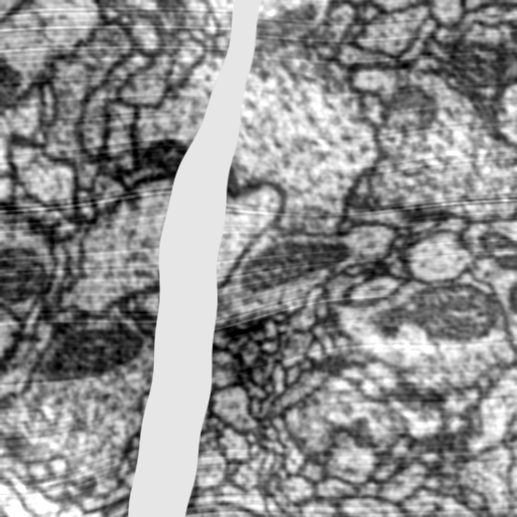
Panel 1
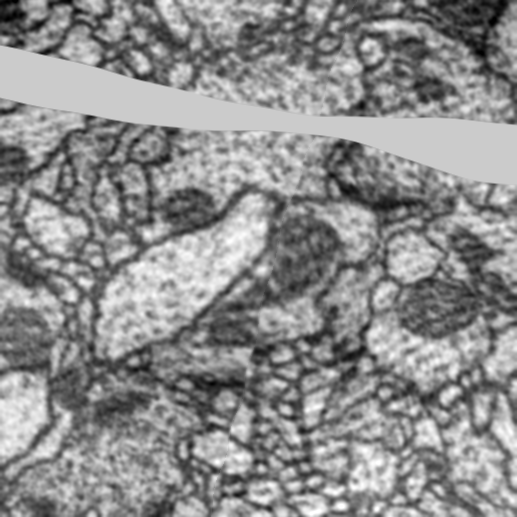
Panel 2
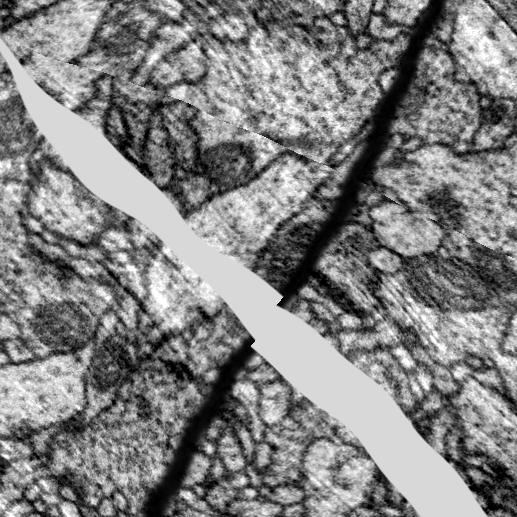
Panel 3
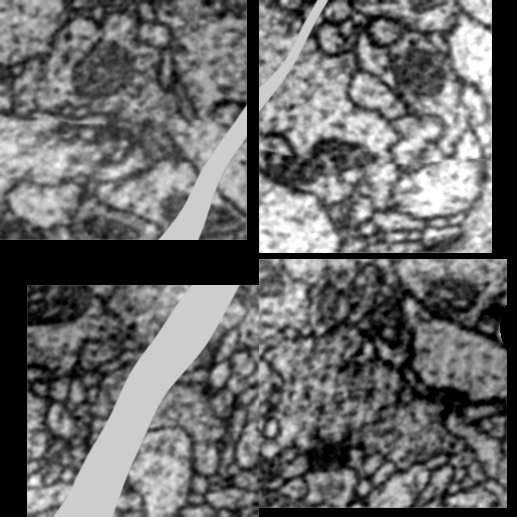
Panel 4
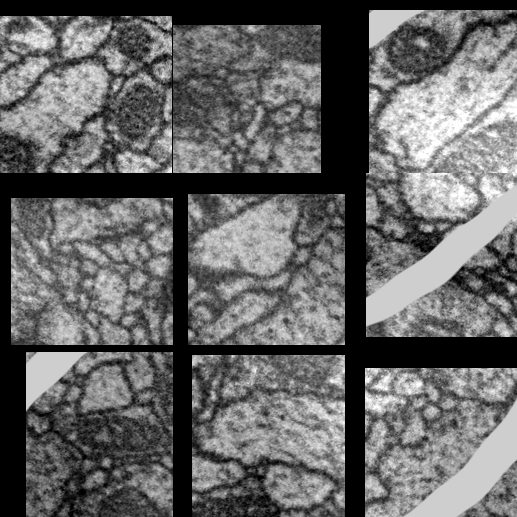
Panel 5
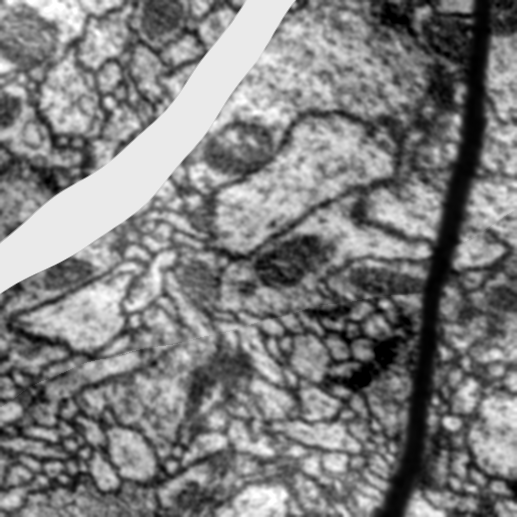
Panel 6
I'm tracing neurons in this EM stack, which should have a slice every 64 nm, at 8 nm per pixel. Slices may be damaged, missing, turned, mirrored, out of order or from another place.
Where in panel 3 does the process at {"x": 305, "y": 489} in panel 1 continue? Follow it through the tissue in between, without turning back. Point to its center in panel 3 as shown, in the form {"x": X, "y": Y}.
{"x": 263, "y": 515}

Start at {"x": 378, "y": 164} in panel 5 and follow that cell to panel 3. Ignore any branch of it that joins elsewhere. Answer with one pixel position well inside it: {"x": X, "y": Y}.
{"x": 174, "y": 350}

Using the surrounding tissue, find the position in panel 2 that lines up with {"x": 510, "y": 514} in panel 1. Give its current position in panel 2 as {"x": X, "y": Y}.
{"x": 505, "y": 507}

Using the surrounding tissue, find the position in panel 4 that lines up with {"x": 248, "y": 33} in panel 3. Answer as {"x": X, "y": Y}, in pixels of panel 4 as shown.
{"x": 316, "y": 44}

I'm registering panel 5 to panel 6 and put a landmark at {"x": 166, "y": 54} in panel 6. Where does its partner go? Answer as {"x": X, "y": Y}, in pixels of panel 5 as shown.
{"x": 150, "y": 147}

